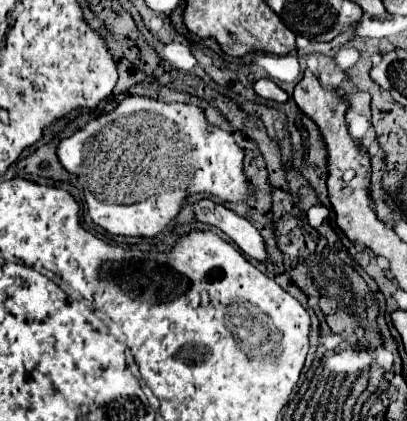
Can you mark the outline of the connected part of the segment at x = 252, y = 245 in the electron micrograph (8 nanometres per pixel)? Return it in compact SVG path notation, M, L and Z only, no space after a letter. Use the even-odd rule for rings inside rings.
M208 198L192 202L190 208L198 222L204 222L204 224L210 224L210 226L222 230L246 256L252 256L256 260L266 260L264 240L262 240L260 232L252 226L252 222L248 222L246 218L238 216L236 212L232 212L226 206L216 204Z

